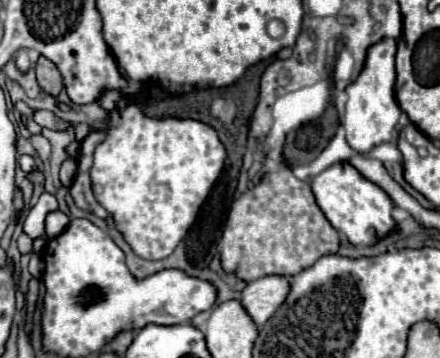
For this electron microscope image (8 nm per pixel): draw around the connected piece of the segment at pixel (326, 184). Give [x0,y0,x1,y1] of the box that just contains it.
[310,162,396,246]

